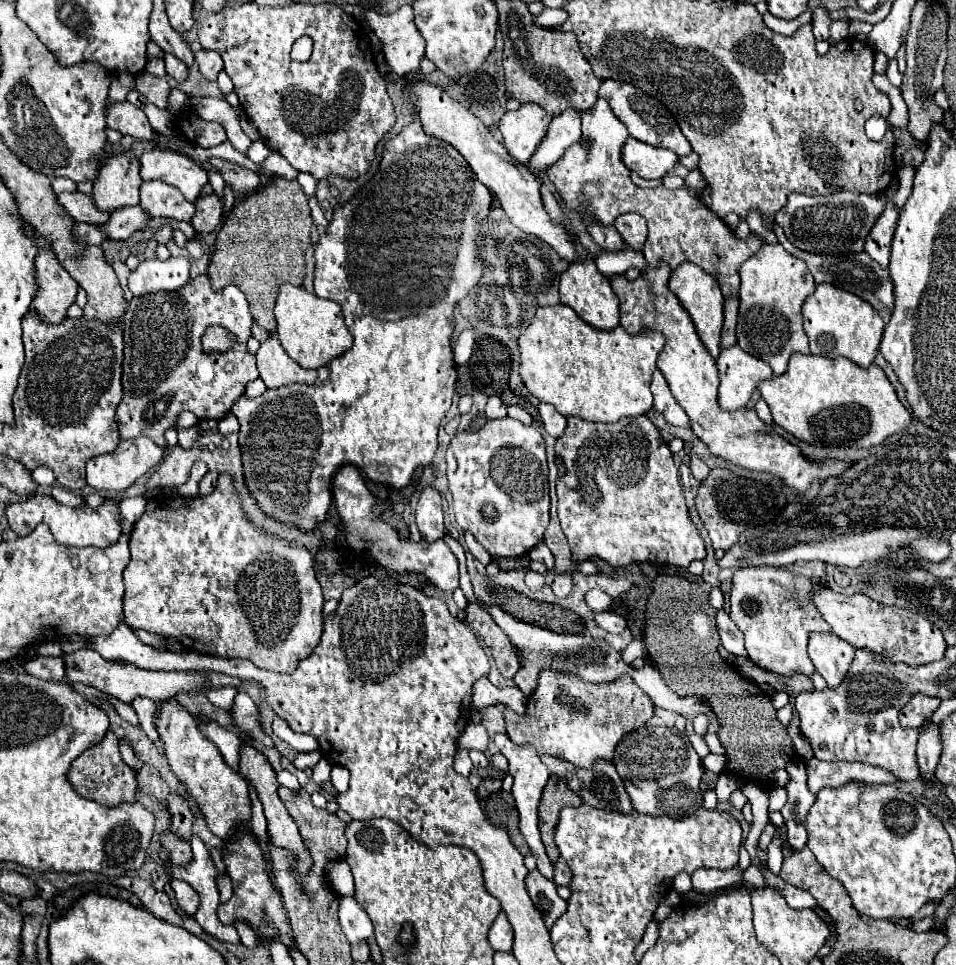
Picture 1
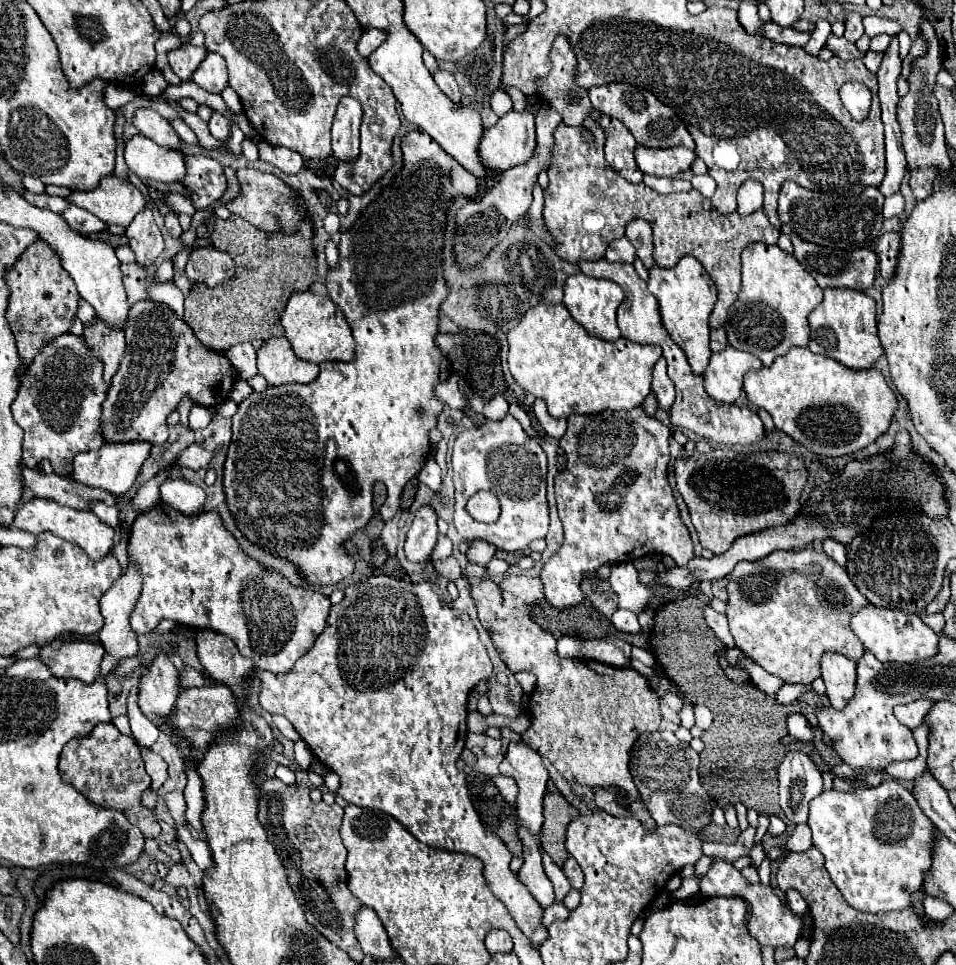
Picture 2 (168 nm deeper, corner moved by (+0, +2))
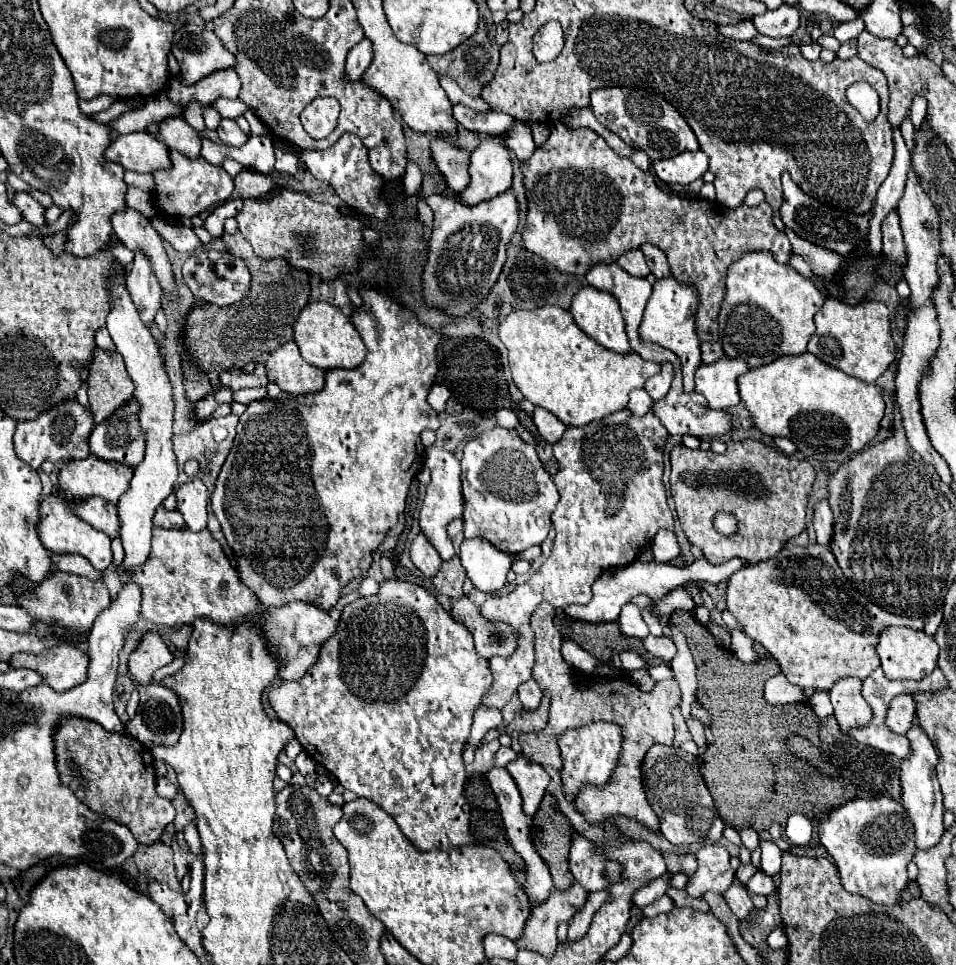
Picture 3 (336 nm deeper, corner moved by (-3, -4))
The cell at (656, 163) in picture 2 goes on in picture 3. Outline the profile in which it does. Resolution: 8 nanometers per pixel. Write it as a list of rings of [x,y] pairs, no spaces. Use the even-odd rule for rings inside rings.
[[[686,151],[672,159],[654,161],[654,169],[656,169],[656,175],[664,183],[688,185],[688,183],[700,179],[708,171],[708,157],[704,151],[698,151],[698,153]]]

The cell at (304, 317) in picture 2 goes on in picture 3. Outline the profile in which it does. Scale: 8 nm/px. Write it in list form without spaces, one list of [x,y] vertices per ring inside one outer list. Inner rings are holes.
[[[326,301],[308,303],[302,309],[302,313],[294,325],[294,341],[300,347],[300,353],[304,355],[304,359],[324,371],[332,369],[332,367],[334,369],[336,367],[354,369],[364,361],[364,357],[368,353],[360,333],[352,325],[352,319],[348,315],[344,315],[338,307],[334,307]]]

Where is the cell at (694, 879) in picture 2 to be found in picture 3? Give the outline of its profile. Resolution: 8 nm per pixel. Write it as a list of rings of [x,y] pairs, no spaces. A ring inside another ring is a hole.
[[[664,895],[664,897],[656,899],[654,903],[646,905],[646,907],[642,909],[642,915],[644,915],[644,917],[654,917],[654,915],[660,915],[660,913],[668,913],[668,911],[672,911],[672,909],[674,909],[672,899],[670,899],[668,895]]]

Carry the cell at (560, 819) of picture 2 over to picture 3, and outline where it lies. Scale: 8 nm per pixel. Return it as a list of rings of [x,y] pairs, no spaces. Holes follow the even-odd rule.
[[[546,793],[536,815],[532,817],[532,843],[544,863],[550,869],[554,889],[568,889],[574,883],[572,873],[568,871],[568,851],[570,851],[570,821],[560,813],[560,807],[554,795]]]

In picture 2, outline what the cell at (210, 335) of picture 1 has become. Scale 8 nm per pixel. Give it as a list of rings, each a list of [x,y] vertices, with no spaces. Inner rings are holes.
[[[231,215],[229,219],[217,219],[211,243],[215,249],[225,251],[235,263],[237,263],[237,275],[233,275],[223,285],[211,289],[207,285],[195,285],[191,293],[185,299],[185,323],[191,325],[195,337],[199,341],[205,341],[205,345],[213,351],[227,351],[229,347],[253,339],[269,339],[269,337],[281,337],[283,327],[279,323],[279,315],[285,309],[285,303],[289,301],[289,295],[293,291],[305,291],[315,281],[315,251],[313,251],[313,229],[309,219],[301,219],[301,225],[295,233],[287,235],[283,231],[277,233],[265,233],[257,227],[253,227],[249,221],[241,219],[239,215]]]

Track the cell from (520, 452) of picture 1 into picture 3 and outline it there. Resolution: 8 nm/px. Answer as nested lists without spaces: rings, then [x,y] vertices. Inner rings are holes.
[[[494,427],[468,441],[462,455],[462,495],[464,495],[464,537],[484,537],[504,553],[516,555],[532,545],[540,545],[550,531],[550,515],[558,503],[558,489],[544,471],[538,453],[524,443],[514,429]]]

